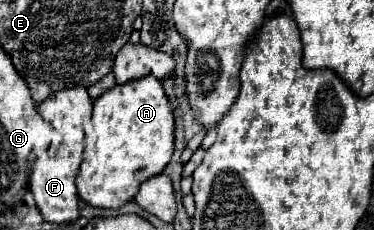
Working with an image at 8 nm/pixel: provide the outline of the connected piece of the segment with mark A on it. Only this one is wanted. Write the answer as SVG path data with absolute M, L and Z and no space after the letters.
M155 76L117 84L93 100L93 118L85 134L77 192L97 208L119 208L133 200L139 184L167 166L173 154L173 112Z

